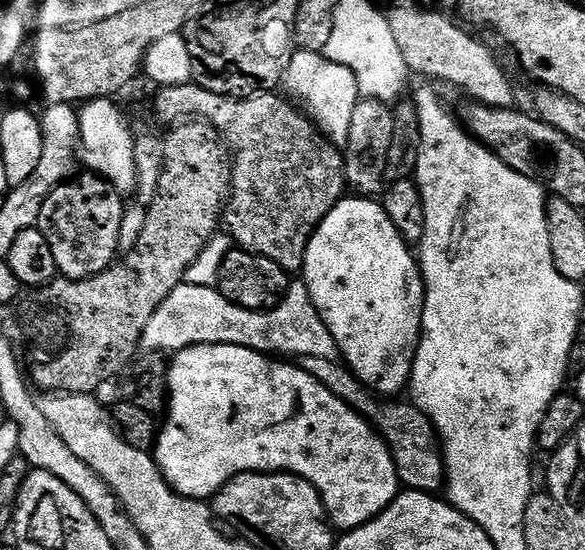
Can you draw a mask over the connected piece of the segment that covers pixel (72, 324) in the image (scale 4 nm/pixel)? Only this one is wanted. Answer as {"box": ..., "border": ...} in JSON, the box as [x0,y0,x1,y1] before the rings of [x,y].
{"box":[24,120,234,395],"border":[[[186,120],[181,124],[175,125],[171,130],[174,131],[172,131],[170,135],[167,133],[164,138],[166,144],[166,162],[162,166],[158,195],[153,198],[148,207],[144,232],[140,238],[140,244],[136,246],[134,253],[129,255],[127,262],[130,263],[128,263],[127,266],[112,264],[107,270],[91,278],[64,278],[59,276],[46,286],[37,287],[37,289],[31,293],[34,295],[31,296],[30,303],[26,306],[26,358],[24,354],[24,366],[28,371],[29,381],[33,383],[39,391],[93,395],[95,392],[98,392],[94,390],[100,389],[105,382],[112,381],[130,361],[133,363],[135,361],[134,353],[139,353],[142,345],[144,328],[148,328],[148,322],[152,320],[152,316],[156,310],[160,308],[160,304],[164,304],[164,300],[168,295],[171,294],[177,286],[181,286],[185,283],[188,268],[192,268],[196,256],[200,256],[200,252],[204,252],[204,248],[214,238],[214,235],[219,233],[220,223],[224,218],[224,211],[230,201],[230,191],[234,180],[234,171],[231,166],[231,147],[228,145],[226,139],[218,133],[218,129],[205,120]]]}

